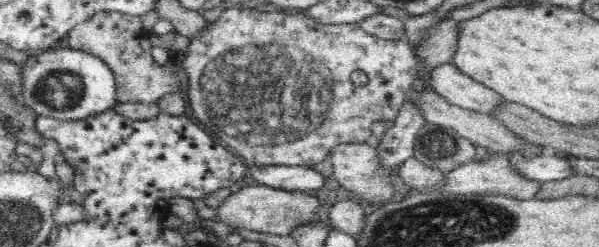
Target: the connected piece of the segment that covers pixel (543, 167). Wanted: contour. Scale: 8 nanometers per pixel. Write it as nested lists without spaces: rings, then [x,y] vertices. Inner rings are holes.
[[[544,153],[534,159],[516,158],[514,166],[530,179],[541,182],[562,181],[576,174],[574,164],[566,155]]]

